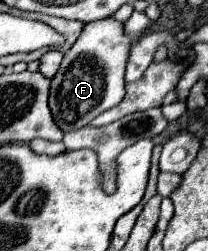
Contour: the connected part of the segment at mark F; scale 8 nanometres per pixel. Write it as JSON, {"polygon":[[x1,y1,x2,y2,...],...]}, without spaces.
{"polygon":[[114,17,84,25,80,37,68,49,58,73,50,81,50,111,64,133,88,125,94,117,122,101,124,67,134,41,138,41,138,37,128,37,128,33,124,33,124,23]]}

